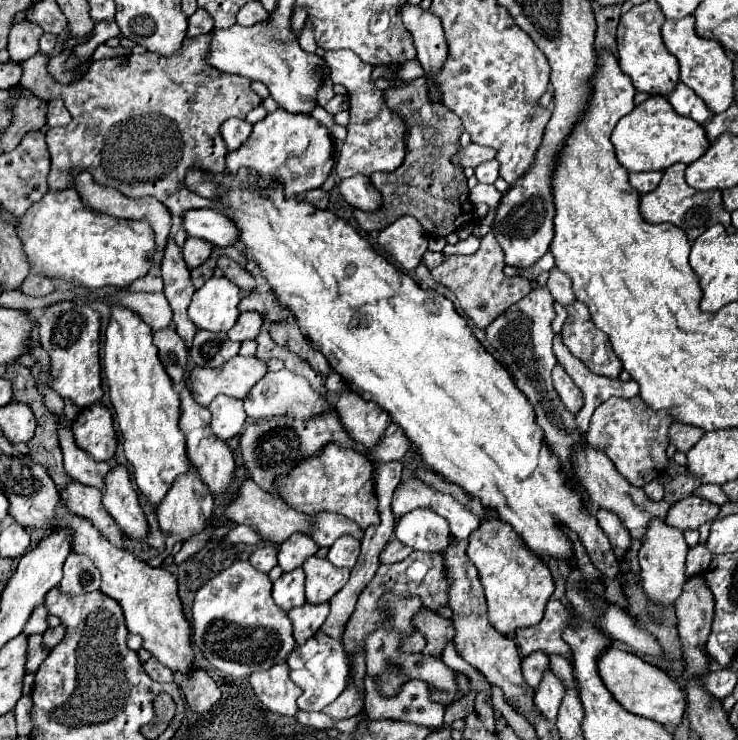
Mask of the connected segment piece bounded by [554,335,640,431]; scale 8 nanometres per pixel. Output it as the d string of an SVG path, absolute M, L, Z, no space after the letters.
M554 335L554 355L558 363L564 367L564 371L572 377L572 381L582 389L584 393L584 407L576 415L576 423L582 431L588 429L588 421L598 405L602 405L610 397L622 397L630 399L640 395L640 385L636 381L620 381L620 379L606 379L602 375L594 375L588 371L580 359L576 359L566 345L562 343L560 335Z

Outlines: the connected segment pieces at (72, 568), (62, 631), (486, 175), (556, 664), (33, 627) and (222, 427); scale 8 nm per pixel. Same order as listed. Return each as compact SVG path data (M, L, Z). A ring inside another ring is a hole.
M70 553L64 563L64 577L60 581L60 589L64 593L72 593L72 595L100 589L98 567L86 555Z
M58 625L58 627L54 627L54 629L48 629L48 631L44 633L44 643L46 643L48 647L56 647L56 645L64 639L64 635L66 635L66 627L64 627L64 625Z
M492 159L492 161L486 161L482 165L476 167L476 179L480 183L494 183L498 179L498 161Z
M550 655L550 667L554 669L554 673L564 681L564 687L574 687L574 677L572 677L572 665L568 659L564 659L562 655Z
M40 603L40 605L34 607L34 611L32 611L32 615L30 615L30 619L28 619L28 623L23 629L23 633L32 635L32 633L42 633L46 629L48 629L48 609L46 609L44 603Z
M218 395L210 405L212 413L210 429L220 441L228 441L232 437L238 437L244 429L246 423L246 413L242 411L242 401L228 397L228 395Z

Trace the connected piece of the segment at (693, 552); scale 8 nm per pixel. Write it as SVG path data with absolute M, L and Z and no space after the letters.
M694 545L688 551L688 561L686 561L686 575L688 579L694 575L702 575L704 569L710 565L712 555L706 551L706 545Z

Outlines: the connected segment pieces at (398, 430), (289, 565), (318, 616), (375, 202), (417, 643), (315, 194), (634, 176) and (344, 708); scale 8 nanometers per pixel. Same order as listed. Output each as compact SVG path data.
M390 423L382 443L372 453L366 453L366 455L382 461L400 461L410 449L412 449L412 441L406 437L402 427L396 423Z
M292 535L278 549L278 565L282 567L284 573L294 571L294 569L302 567L302 563L308 557L316 555L316 551L318 551L318 545L314 543L314 539L310 539L306 535Z
M306 603L302 607L294 607L288 611L288 617L294 625L294 639L298 645L306 643L306 639L318 633L318 629L328 617L328 611L330 611L328 603L318 605L318 607L310 607L310 603Z
M354 175L340 183L342 197L360 211L378 211L382 207L382 195L374 189L370 177Z
M414 631L408 639L400 641L400 651L404 653L422 653L426 647L426 639L420 631Z
M310 189L310 191L304 193L304 197L306 197L310 203L318 205L320 209L326 209L326 207L328 207L328 201L330 201L330 193L324 191L324 189Z
M650 171L650 173L630 173L630 183L632 183L632 187L636 191L640 191L644 195L644 193L650 193L650 191L654 191L658 187L660 177L662 177L662 173L658 173L658 171Z
M352 677L348 679L346 691L342 691L342 695L334 703L330 703L330 707L324 709L324 713L334 717L334 719L354 717L354 715L358 715L362 711L364 711L364 691L354 685Z

